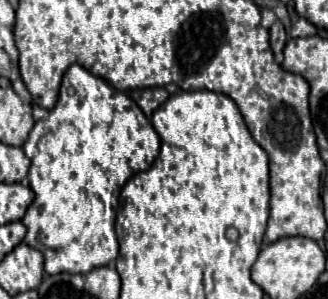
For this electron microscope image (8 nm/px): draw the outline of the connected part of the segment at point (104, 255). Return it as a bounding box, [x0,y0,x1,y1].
[22,64,160,274]

